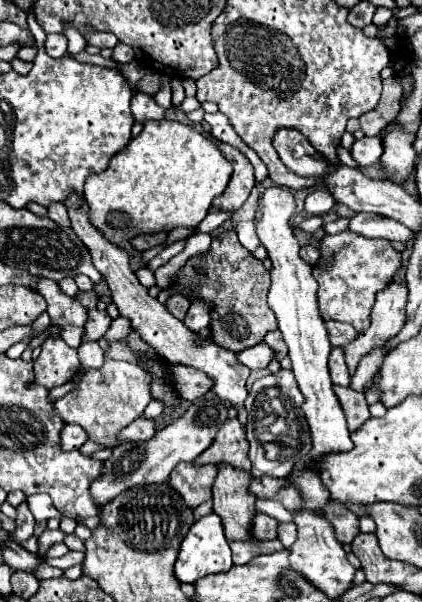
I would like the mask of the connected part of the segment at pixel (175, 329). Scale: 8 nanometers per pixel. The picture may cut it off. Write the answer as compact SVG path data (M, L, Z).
M85 204L81 208L71 208L69 210L71 216L71 228L73 232L79 236L79 240L87 246L91 260L95 264L95 268L101 272L101 276L107 280L111 294L113 294L113 304L119 308L121 316L131 318L131 326L143 336L143 340L147 344L151 344L165 360L175 362L175 364L185 364L197 370L203 370L205 374L209 374L215 384L213 384L213 394L217 394L221 400L231 402L231 406L235 406L239 410L237 418L241 420L241 424L245 424L245 410L243 410L243 402L247 398L247 390L245 390L245 382L251 374L251 370L247 366L243 366L237 360L237 354L231 350L225 350L221 346L217 346L211 340L199 338L195 332L191 332L181 320L177 320L175 316L171 316L167 312L167 308L157 300L151 298L147 294L147 288L139 284L137 276L133 274L133 270L129 268L129 256L125 250L117 248L115 244L109 244L101 232L97 232L95 228L89 228L89 216L85 212Z

